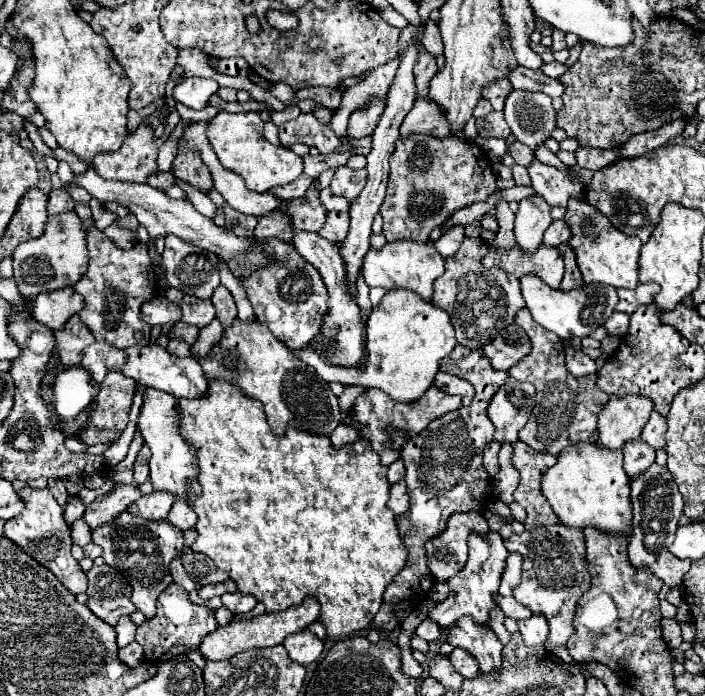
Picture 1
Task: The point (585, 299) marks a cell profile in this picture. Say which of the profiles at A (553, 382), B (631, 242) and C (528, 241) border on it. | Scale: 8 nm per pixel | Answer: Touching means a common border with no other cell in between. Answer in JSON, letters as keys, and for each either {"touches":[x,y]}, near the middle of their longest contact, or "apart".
{"A":{"touches":[542,325]},"B":{"touches":[602,283]},"C":"apart"}

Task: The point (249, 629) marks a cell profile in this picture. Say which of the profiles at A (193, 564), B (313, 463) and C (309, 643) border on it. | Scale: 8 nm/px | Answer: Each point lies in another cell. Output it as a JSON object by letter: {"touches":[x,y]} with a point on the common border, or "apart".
{"A":"apart","B":{"touches":[301,603]},"C":{"touches":[293,633]}}

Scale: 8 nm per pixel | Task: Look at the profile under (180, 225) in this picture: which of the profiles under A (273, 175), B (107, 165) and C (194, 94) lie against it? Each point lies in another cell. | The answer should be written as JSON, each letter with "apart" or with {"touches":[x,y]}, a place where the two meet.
{"A":"apart","B":{"touches":[116,180]},"C":"apart"}

